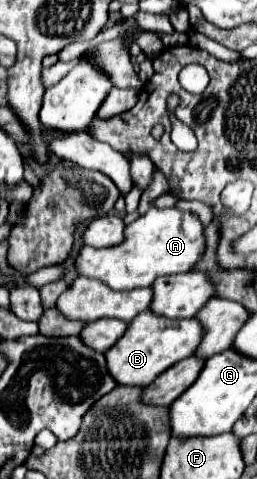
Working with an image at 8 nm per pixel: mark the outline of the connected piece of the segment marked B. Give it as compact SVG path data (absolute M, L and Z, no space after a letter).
M146 310L128 324L124 338L120 338L120 342L116 342L116 346L112 346L112 350L106 352L110 374L116 378L118 384L148 386L172 364L190 358L200 346L202 338L204 326L200 324L198 318L170 320L166 316L154 314L152 310Z

